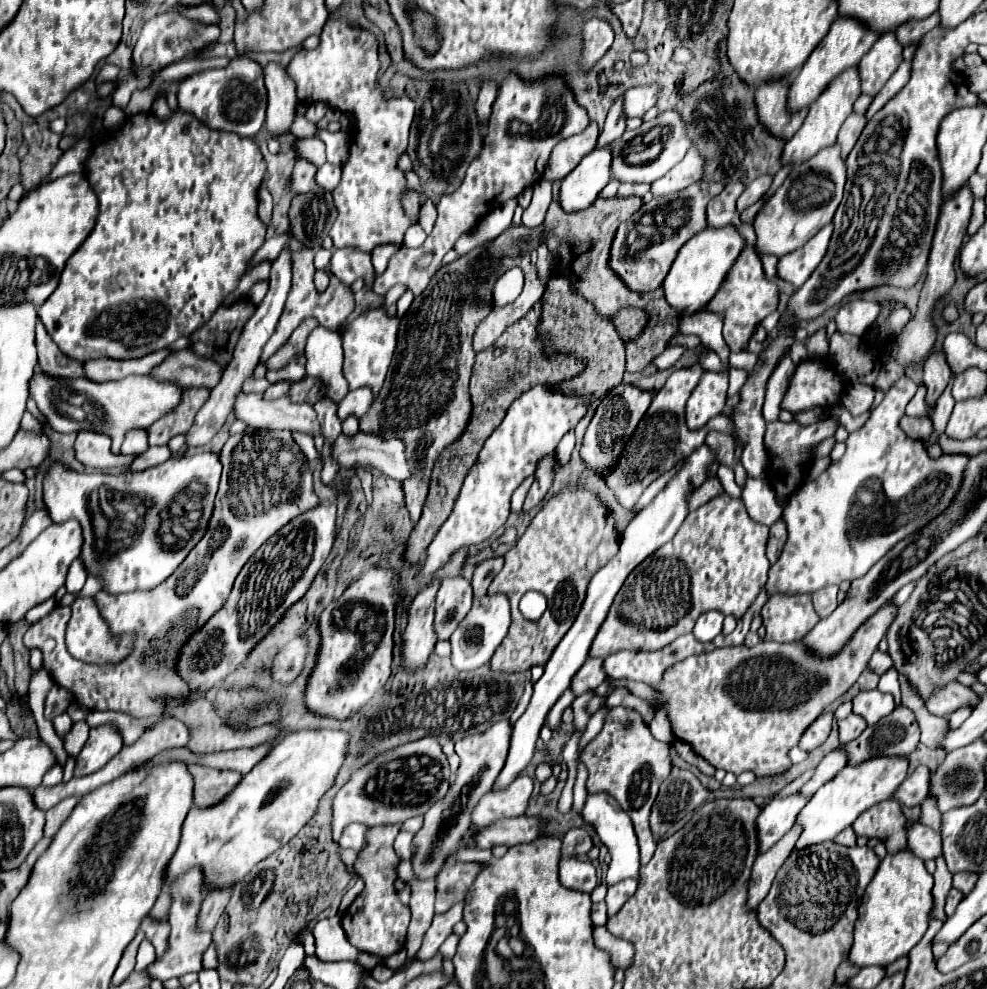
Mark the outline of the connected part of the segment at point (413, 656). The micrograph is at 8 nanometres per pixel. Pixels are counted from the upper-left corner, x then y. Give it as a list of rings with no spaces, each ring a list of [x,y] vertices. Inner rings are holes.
[[[435,578],[429,582],[413,600],[409,608],[409,624],[403,634],[403,652],[405,652],[405,668],[423,668],[427,664],[429,654],[435,648],[437,636],[433,628],[435,616],[435,592],[439,590],[441,580]]]

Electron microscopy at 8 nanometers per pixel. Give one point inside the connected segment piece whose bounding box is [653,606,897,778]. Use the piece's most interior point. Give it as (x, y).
(740, 708)

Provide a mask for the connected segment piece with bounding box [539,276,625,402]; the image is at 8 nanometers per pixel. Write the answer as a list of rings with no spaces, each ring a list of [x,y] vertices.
[[[551,276],[547,282],[547,290],[543,294],[543,318],[539,330],[547,334],[547,340],[551,340],[551,348],[559,348],[559,352],[573,352],[579,358],[587,360],[585,372],[571,378],[563,384],[567,392],[585,392],[583,396],[589,398],[589,402],[599,400],[605,392],[615,388],[623,380],[625,372],[625,346],[619,340],[613,324],[599,316],[593,308],[593,304],[585,302],[575,288],[571,288],[571,282],[563,276]]]

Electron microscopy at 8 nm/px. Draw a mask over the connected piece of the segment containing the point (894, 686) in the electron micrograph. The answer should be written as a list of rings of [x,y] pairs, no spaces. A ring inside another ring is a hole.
[[[889,670],[887,674],[883,674],[881,682],[879,682],[879,690],[881,692],[891,692],[893,698],[895,698],[895,704],[897,706],[901,704],[901,692],[899,692],[899,682],[897,682],[897,672]]]

